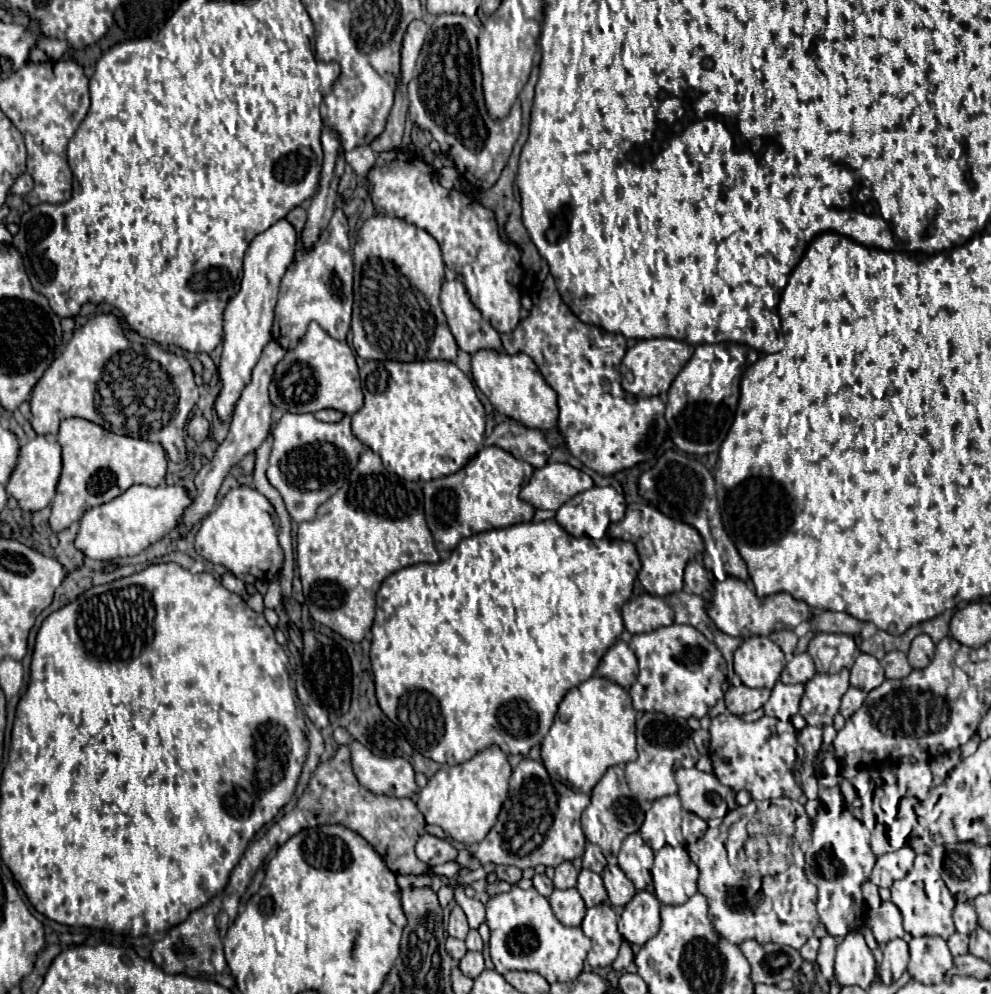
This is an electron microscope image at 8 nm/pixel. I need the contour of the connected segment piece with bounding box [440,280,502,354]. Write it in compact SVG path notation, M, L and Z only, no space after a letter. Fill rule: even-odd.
M444 280L440 304L460 350L472 354L480 348L502 348L498 332L488 320L482 318L460 280Z

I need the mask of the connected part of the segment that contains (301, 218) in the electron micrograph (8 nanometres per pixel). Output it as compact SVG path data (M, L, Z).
M296 206L292 212L288 212L286 220L294 226L294 230L296 230L298 236L300 236L302 230L304 230L304 224L306 224L306 210L304 210L302 206Z

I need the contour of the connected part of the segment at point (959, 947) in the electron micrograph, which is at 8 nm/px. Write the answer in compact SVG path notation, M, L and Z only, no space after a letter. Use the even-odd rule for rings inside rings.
M954 932L950 938L948 938L948 948L954 956L958 954L966 954L968 952L968 936L960 934L960 932Z

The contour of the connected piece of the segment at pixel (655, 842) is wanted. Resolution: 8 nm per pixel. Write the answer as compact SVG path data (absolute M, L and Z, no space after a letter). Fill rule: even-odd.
M676 794L672 796L664 796L664 798L658 798L652 802L652 808L645 814L642 828L640 828L640 834L644 838L646 844L652 846L654 852L658 852L662 846L680 846L684 840L681 832L682 822L682 806L680 806L680 798Z

